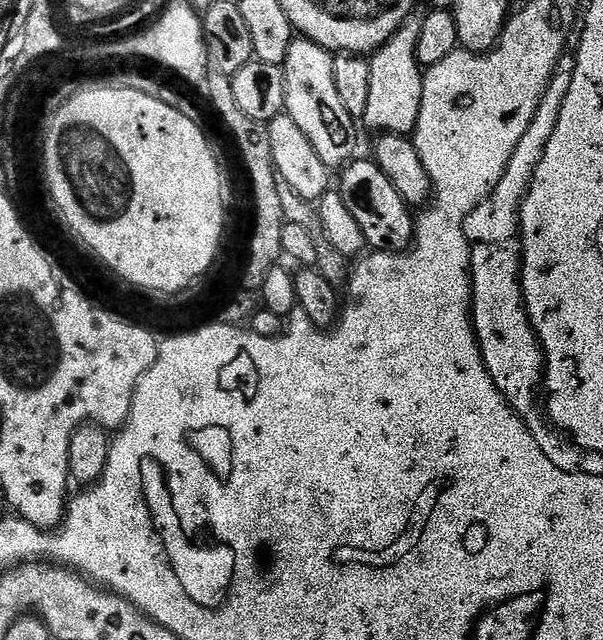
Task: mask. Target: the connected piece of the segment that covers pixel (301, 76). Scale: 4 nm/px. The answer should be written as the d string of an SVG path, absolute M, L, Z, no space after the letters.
M299 36L292 41L281 67L285 80L285 112L295 121L297 128L301 128L301 132L305 132L305 136L309 138L309 144L313 144L313 152L317 152L317 156L328 168L339 168L352 161L351 133L354 132L356 126L349 116L349 112L345 112L345 104L341 104L337 84L333 84L334 63L332 51L321 48L308 38Z

